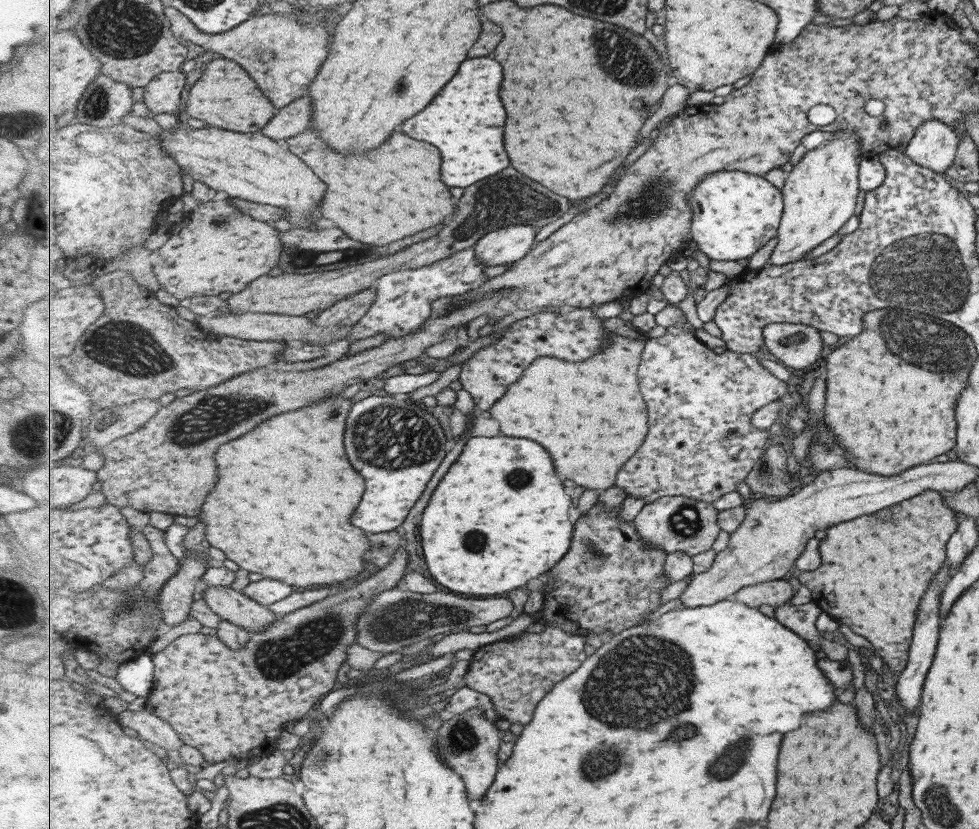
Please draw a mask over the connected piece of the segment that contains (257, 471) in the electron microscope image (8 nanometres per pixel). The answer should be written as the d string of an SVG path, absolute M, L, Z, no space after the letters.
M343 395L326 398L326 400L320 400L316 404L300 410L280 414L274 420L270 418L270 420L266 420L266 424L260 424L260 428L256 428L248 436L242 436L240 440L232 440L230 444L224 444L224 448L220 448L220 452L216 456L220 460L220 484L216 486L212 496L206 499L200 515L203 522L207 524L207 540L216 548L220 548L231 561L239 564L241 568L249 572L258 572L266 578L281 580L292 586L314 588L320 584L338 584L338 582L344 582L344 580L350 580L350 578L362 574L368 566L366 552L371 547L370 536L366 536L366 532L362 528L354 526L350 522L350 518L354 516L354 512L358 510L358 506L362 502L362 496L366 494L366 478L360 476L360 472L352 466L352 462L346 454L346 444L344 444L346 422L348 422L354 406L354 400L348 400Z

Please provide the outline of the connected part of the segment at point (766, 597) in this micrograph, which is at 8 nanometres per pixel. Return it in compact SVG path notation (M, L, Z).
M782 579L747 586L732 598L752 608L764 608L768 604L774 609L790 602L794 598L794 594L796 594L796 590L794 590L792 584L788 580Z

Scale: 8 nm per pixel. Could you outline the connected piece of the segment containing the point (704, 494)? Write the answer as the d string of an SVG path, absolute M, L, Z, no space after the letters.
M668 327L663 336L648 339L643 360L644 364L642 364L642 370L640 370L640 382L642 382L644 396L646 396L648 406L650 406L652 432L650 432L644 448L640 448L640 452L634 456L634 460L630 460L628 466L624 468L624 472L620 474L618 487L624 488L628 496L645 498L646 505L655 503L665 496L687 496L697 498L698 500L716 502L716 500L722 498L724 494L734 492L734 490L737 491L738 484L740 484L740 482L746 482L751 472L755 470L756 465L760 462L760 459L763 458L771 447L770 440L774 440L774 434L770 433L768 428L755 426L755 424L753 424L753 418L761 408L767 407L773 402L780 401L783 396L788 395L788 383L780 380L780 378L772 374L768 368L764 368L762 362L760 362L760 358L757 358L755 354L729 350L726 350L726 352L722 354L716 354L714 349L706 346L704 342L700 342L694 333L688 332L688 330L684 328Z

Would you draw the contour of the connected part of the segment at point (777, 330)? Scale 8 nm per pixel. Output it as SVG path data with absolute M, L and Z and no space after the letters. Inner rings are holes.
M776 323L766 328L764 336L771 354L786 367L808 368L822 352L820 332L811 325Z

